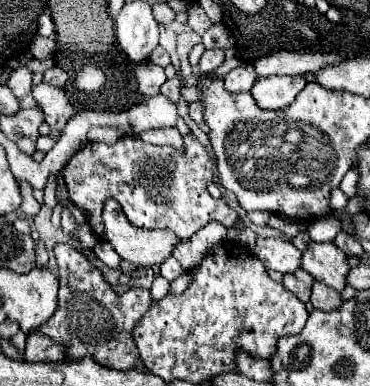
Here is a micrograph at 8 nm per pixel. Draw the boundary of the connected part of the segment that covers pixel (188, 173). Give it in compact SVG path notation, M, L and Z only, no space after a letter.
M193 134L185 136L185 152L177 152L171 146L155 146L155 144L145 144L141 138L135 136L123 136L115 144L99 144L99 142L87 142L63 168L63 180L67 184L69 200L85 214L89 226L93 232L105 240L103 236L103 220L101 220L101 210L107 198L113 198L121 204L123 214L129 218L129 222L137 228L143 230L171 230L175 232L181 240L191 238L197 230L207 226L209 222L221 222L223 226L231 228L237 222L237 212L227 206L223 198L213 198L207 192L207 184L213 182L213 162L207 156L207 150L193 138Z

